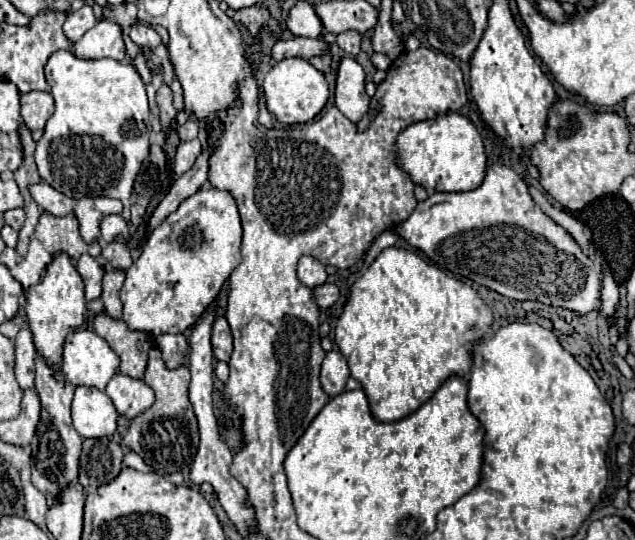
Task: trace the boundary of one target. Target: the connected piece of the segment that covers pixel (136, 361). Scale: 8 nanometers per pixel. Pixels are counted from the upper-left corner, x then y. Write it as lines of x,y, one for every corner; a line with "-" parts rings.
103,312
95,318
93,328
95,328
97,334
101,334
101,338
105,338
105,342
109,342
111,350
119,356
119,360
121,360
119,372
125,374
125,376
131,376
131,378
143,378
145,366
147,366
147,352
149,352
149,348
153,346
151,334
147,334
147,332
133,332
133,330
129,330
129,328
125,326
123,320
113,320
113,318
109,318
109,316
103,314

